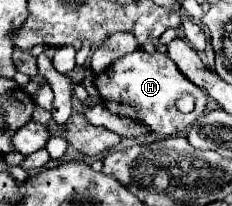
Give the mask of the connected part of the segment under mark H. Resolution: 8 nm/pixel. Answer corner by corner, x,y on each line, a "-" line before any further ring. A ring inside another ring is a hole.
134,50
132,54
118,58
112,62
108,70
96,76
96,86
102,96
104,106
118,114
118,116
128,116
136,122
142,122
152,128
152,132
162,134
162,136
176,136
182,134
194,120
204,112
206,108
206,94
200,86
190,82
174,62
170,62
168,54
162,52
144,52
144,50
-
182,94
192,94
196,98
196,106
190,114
184,114
176,108
176,100

